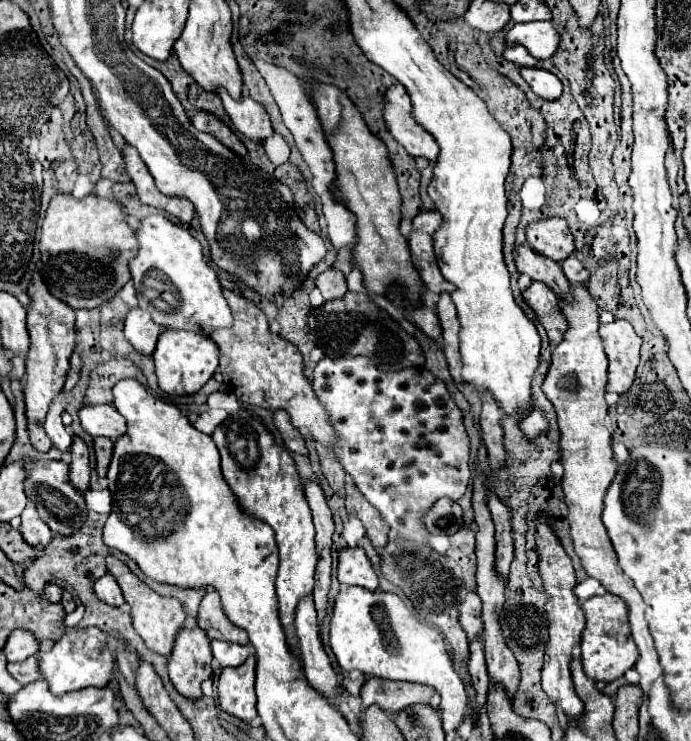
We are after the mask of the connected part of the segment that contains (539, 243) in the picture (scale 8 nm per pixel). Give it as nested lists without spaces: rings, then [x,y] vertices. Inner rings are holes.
[[[547,218],[533,222],[527,228],[527,244],[541,256],[563,262],[573,250],[573,234],[563,218]]]

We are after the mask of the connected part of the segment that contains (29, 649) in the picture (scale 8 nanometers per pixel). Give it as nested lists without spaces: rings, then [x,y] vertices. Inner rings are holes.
[[[13,630],[11,640],[7,640],[5,646],[5,656],[9,662],[19,662],[37,654],[39,646],[41,642],[35,636],[31,636],[29,630]]]

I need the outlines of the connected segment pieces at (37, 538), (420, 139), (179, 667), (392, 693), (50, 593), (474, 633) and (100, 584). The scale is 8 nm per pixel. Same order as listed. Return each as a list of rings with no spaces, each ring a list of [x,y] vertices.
[[[31,500],[27,502],[25,510],[21,514],[21,528],[19,530],[21,530],[21,536],[25,538],[25,542],[31,546],[37,546],[37,544],[47,546],[53,538],[53,532],[39,520],[35,503]]]
[[[393,84],[391,88],[387,88],[383,120],[385,120],[391,136],[411,156],[423,156],[429,162],[437,160],[439,146],[437,146],[435,138],[411,118],[411,102],[401,84]]]
[[[181,628],[169,656],[169,680],[181,696],[199,700],[203,696],[201,684],[213,676],[211,662],[213,654],[207,634],[201,628]]]
[[[369,678],[365,686],[361,688],[361,712],[377,704],[385,712],[401,712],[415,704],[427,704],[435,690],[431,686],[423,684],[411,684],[411,682],[395,682],[395,680],[379,680]]]
[[[49,582],[49,584],[45,586],[43,594],[45,594],[45,598],[47,598],[49,602],[61,602],[61,596],[63,596],[63,588],[61,588],[59,584],[53,584],[53,582]]]
[[[467,592],[463,598],[463,604],[459,608],[461,626],[467,632],[469,640],[483,636],[483,620],[481,620],[481,598],[475,592]]]
[[[105,574],[103,578],[99,578],[99,580],[95,582],[95,594],[97,594],[103,602],[107,602],[107,604],[111,604],[111,606],[121,606],[121,604],[125,602],[125,598],[123,598],[123,594],[121,594],[121,588],[119,588],[119,584],[115,582],[115,578],[113,578],[111,574]]]

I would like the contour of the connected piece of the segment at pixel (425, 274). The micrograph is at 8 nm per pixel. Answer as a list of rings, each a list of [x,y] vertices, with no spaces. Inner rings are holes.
[[[423,210],[413,218],[413,228],[409,234],[411,262],[423,278],[425,286],[435,294],[453,292],[453,286],[443,278],[433,252],[433,234],[439,226],[441,214],[437,210]]]

